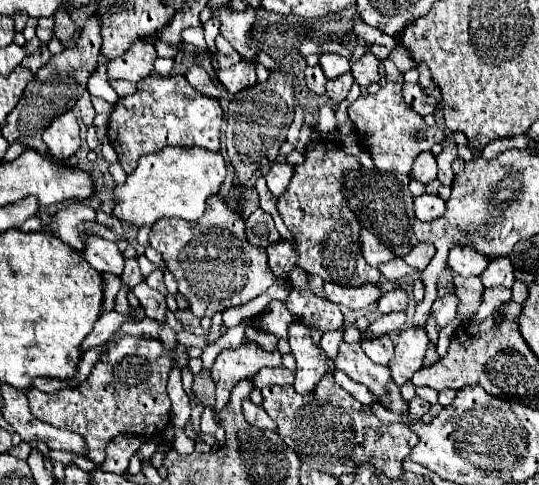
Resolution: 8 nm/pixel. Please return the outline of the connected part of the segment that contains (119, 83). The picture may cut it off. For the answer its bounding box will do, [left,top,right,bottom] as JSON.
[111,80,137,98]

